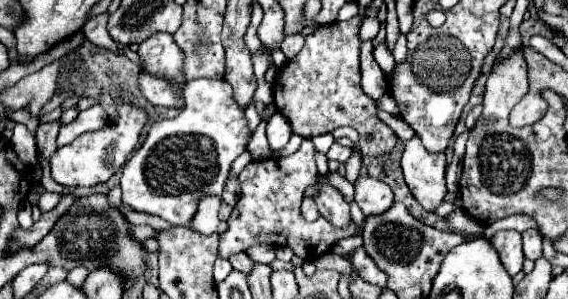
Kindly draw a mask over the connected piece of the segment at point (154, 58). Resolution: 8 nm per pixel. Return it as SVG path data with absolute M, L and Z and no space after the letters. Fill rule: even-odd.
M156 33L144 43L140 43L138 57L142 61L142 71L166 81L184 83L184 53L176 45L170 33Z

